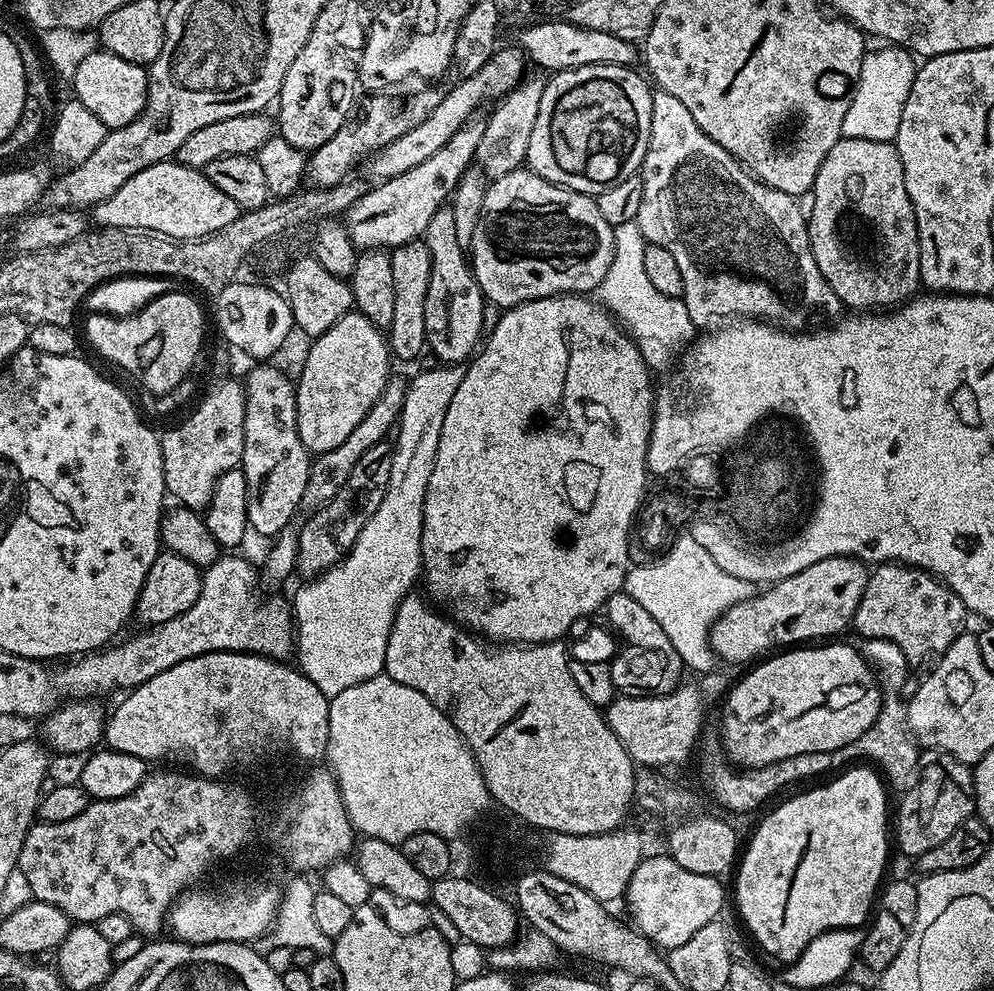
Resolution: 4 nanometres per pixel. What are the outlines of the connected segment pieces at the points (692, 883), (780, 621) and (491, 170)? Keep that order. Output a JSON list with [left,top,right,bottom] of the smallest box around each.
[[626,854,724,950],[708,556,869,665],[475,75,545,177]]

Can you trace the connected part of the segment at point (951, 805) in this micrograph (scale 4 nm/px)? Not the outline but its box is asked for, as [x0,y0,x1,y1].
[894,750,976,858]

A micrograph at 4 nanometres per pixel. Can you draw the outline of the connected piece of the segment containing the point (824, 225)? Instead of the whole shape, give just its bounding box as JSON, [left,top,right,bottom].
[807,136,921,310]

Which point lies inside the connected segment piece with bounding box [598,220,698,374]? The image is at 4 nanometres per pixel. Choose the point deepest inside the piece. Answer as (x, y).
(661, 326)

